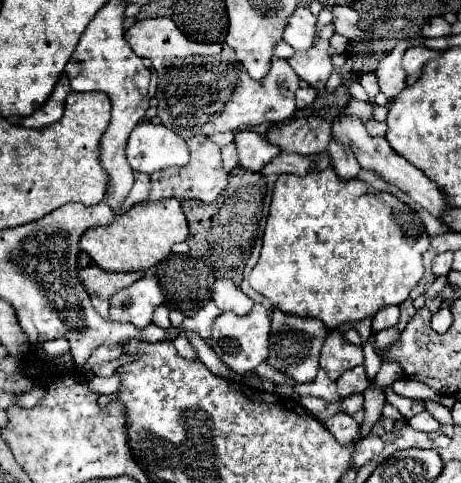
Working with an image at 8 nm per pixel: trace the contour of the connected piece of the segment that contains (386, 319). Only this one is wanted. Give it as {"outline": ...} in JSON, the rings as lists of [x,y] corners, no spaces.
{"outline":[[[385,306],[373,316],[373,332],[381,332],[385,328],[391,328],[399,322],[399,308],[397,306]]]}

